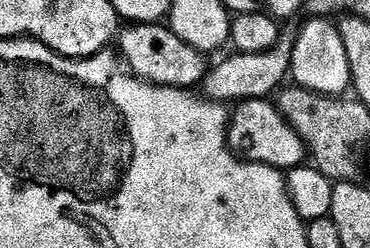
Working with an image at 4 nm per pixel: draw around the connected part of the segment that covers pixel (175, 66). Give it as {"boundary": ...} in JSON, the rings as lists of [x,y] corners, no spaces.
{"boundary":[[[134,23],[132,26],[125,26],[121,32],[119,56],[127,65],[128,71],[138,80],[146,80],[149,84],[162,84],[164,88],[196,89],[196,84],[198,87],[204,81],[207,71],[206,57],[187,46],[187,42],[183,42],[160,23]]]}

